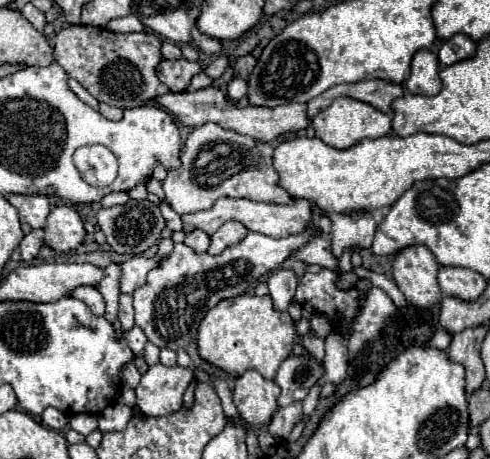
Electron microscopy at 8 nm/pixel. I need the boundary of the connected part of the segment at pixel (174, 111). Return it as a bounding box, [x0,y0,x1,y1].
[154,87,308,143]

